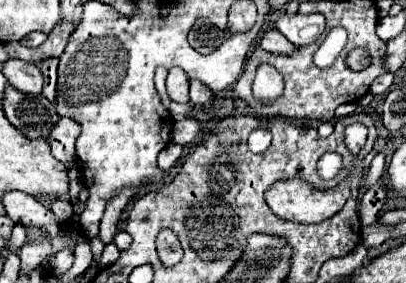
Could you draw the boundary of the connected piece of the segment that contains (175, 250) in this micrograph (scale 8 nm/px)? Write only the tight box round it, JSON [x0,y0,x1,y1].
[157,229,183,265]

